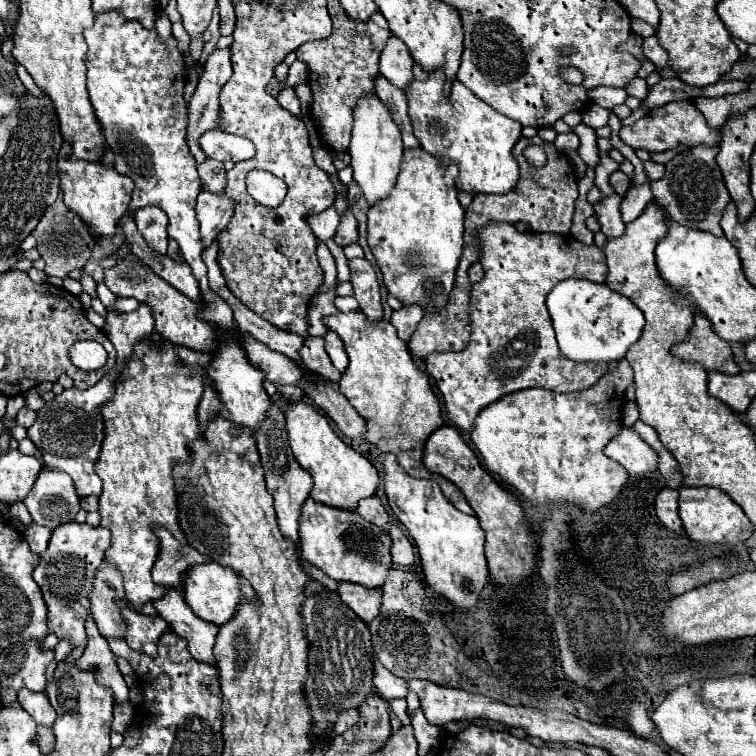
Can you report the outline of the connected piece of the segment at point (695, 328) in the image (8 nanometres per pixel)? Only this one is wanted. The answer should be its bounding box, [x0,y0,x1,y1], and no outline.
[671,308,739,374]

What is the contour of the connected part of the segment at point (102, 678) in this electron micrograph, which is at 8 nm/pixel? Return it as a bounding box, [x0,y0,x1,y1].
[75,618,127,702]

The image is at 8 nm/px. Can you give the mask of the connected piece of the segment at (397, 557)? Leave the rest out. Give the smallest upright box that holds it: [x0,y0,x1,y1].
[389,526,415,566]

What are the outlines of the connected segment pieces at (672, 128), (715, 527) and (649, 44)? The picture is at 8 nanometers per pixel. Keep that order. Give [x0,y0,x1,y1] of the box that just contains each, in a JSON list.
[[619,102,721,152],[679,488,753,544],[643,36,669,66]]

